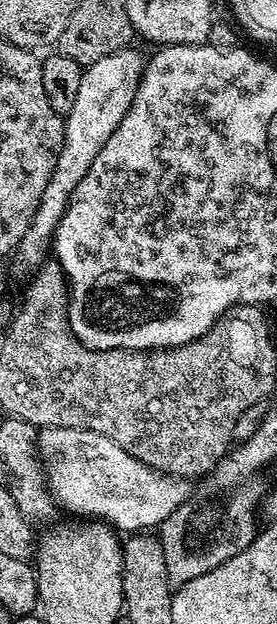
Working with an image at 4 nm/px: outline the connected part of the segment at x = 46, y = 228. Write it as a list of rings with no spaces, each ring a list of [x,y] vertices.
[[[134,47],[104,55],[104,59],[96,59],[96,63],[83,68],[76,103],[72,103],[72,111],[64,115],[64,143],[52,171],[52,179],[48,179],[48,187],[44,187],[44,195],[40,195],[36,215],[32,215],[32,223],[28,231],[24,231],[24,239],[20,239],[16,250],[16,257],[24,264],[37,267],[51,256],[54,232],[68,207],[70,193],[76,189],[76,183],[80,183],[80,179],[88,175],[92,159],[96,159],[96,155],[100,155],[100,147],[104,147],[104,143],[112,139],[112,131],[120,127],[120,119],[128,115],[132,99],[136,99],[143,68],[144,57]]]

